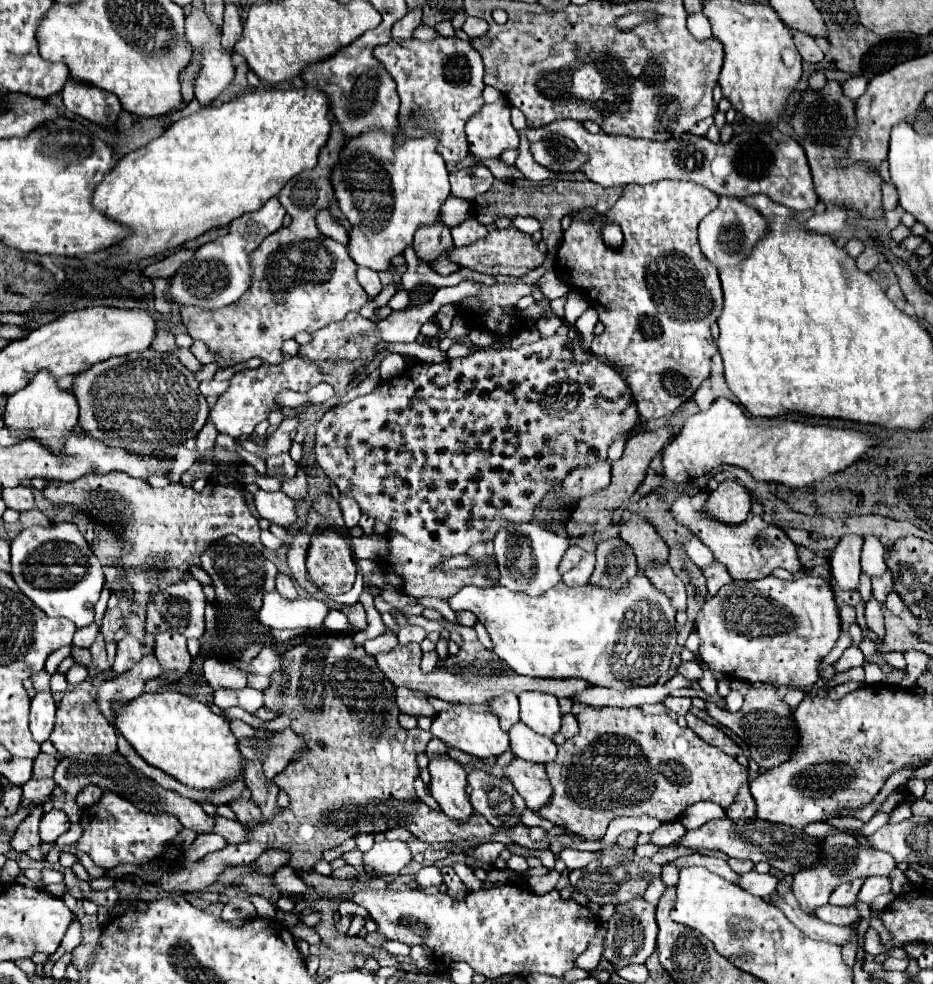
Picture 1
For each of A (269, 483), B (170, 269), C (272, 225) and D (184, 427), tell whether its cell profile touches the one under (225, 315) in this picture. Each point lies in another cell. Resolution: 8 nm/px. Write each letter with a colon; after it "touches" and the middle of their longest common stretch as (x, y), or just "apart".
A: apart
B: apart
C: touches (249, 278)
D: touches (195, 378)

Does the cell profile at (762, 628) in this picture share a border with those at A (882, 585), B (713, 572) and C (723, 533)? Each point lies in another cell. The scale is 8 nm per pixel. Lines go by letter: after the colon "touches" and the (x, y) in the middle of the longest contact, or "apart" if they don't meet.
A: apart
B: touches (720, 588)
C: touches (752, 580)

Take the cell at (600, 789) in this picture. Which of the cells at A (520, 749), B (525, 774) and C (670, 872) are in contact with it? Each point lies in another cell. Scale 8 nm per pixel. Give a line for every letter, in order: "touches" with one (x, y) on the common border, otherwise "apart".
A: touches (555, 757)
B: touches (549, 785)
C: apart

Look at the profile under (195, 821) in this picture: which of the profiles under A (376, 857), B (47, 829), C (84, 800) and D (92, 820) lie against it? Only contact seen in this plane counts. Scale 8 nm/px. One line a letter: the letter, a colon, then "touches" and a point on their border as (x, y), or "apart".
A: apart
B: touches (64, 812)
C: touches (75, 800)
D: touches (144, 810)

